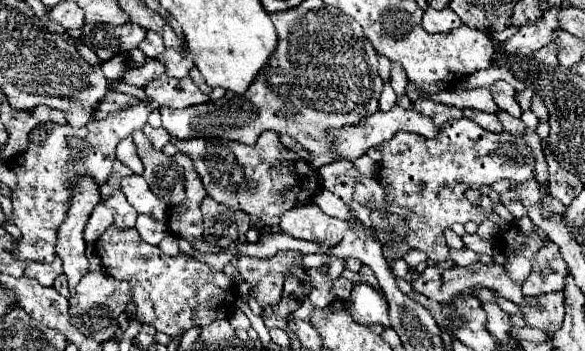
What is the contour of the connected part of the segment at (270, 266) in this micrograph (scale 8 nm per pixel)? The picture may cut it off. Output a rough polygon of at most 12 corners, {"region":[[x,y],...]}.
{"region":[[301,253],[271,259],[239,257],[231,263],[251,287],[249,307],[261,315],[279,303]]}

